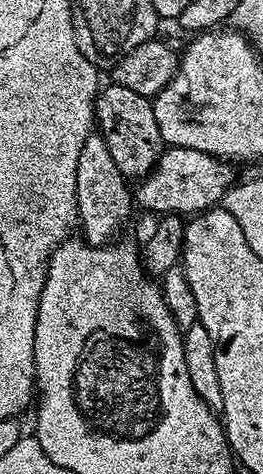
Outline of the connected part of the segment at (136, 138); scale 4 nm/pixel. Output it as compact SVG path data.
M116 84L98 93L95 103L95 118L99 123L99 133L107 144L107 152L111 152L115 164L119 164L119 172L126 179L140 180L150 174L167 149L163 122L153 111L154 103L150 99L139 96L139 92L131 92L131 88L123 88Z

